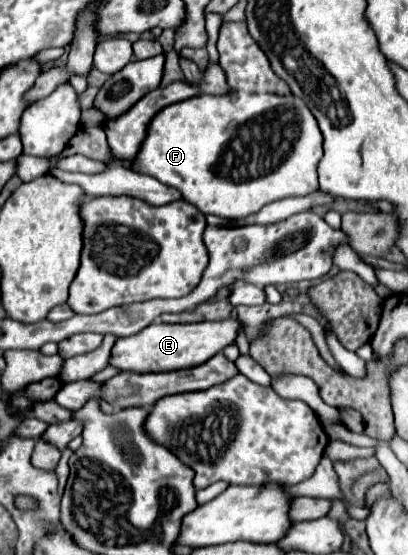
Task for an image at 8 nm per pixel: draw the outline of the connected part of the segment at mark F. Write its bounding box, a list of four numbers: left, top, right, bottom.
[134,89,322,219]

